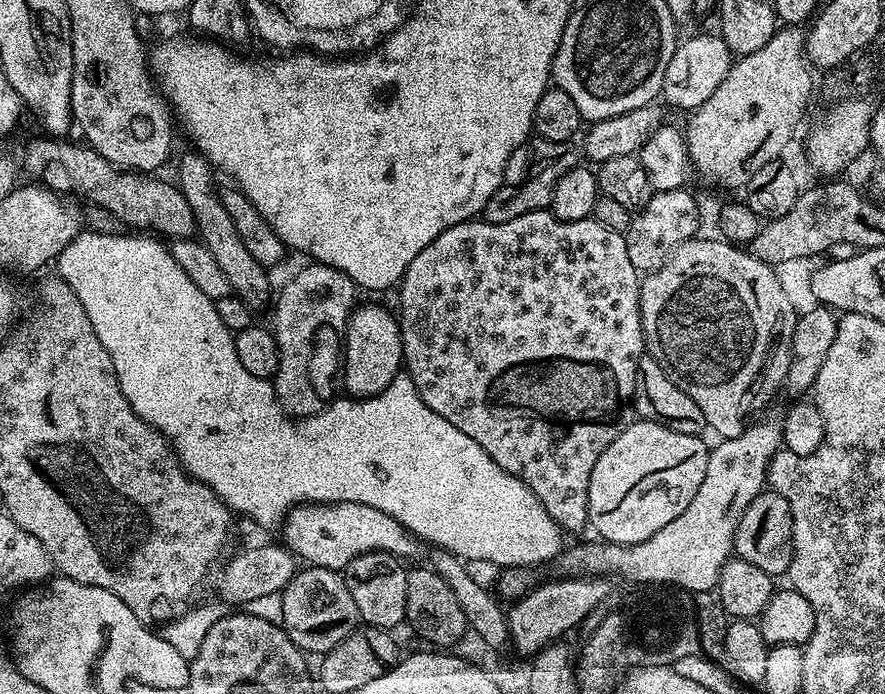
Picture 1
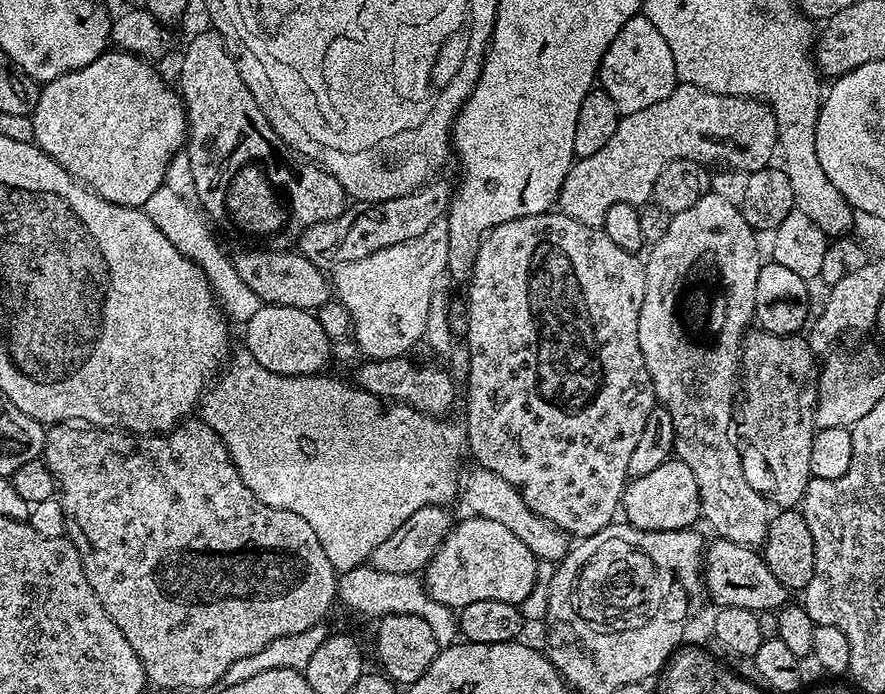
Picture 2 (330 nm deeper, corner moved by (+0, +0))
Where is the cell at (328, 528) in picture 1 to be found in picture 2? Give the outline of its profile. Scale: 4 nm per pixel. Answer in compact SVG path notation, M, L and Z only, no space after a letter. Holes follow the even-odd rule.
M468 516L453 523L422 572L422 583L434 602L459 610L470 602L510 602L521 605L536 584L537 559L522 542L514 538L502 522Z

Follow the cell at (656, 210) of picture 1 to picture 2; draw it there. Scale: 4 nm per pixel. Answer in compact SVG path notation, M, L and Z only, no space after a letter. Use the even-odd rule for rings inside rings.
M715 190L700 196L694 206L675 213L670 226L666 226L666 234L647 249L646 294L638 314L638 346L659 407L670 414L674 426L675 459L690 466L694 482L698 482L703 519L708 519L719 539L759 549L768 533L770 504L746 482L733 433L728 433L734 428L734 397L738 392L742 341L747 324L751 325L756 315L754 289L762 263L756 239L757 233L746 222L739 207Z

